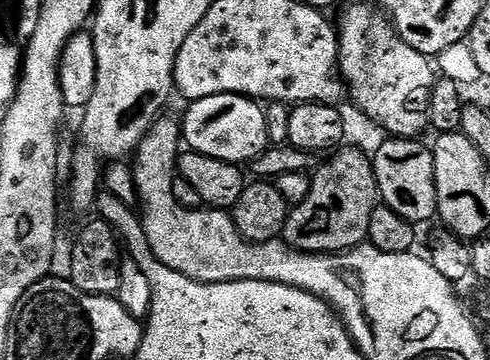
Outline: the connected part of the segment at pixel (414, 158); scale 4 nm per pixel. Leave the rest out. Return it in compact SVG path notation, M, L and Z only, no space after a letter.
M416 138L387 139L371 155L372 167L376 173L376 189L383 205L388 206L407 222L421 224L437 217L436 177L434 176L434 156L431 149L423 146Z

